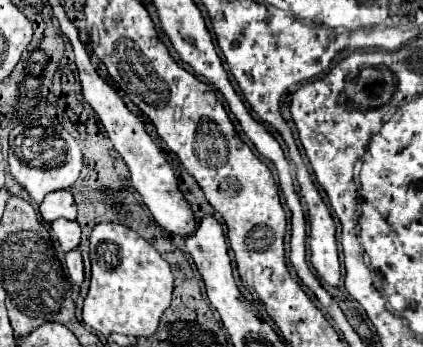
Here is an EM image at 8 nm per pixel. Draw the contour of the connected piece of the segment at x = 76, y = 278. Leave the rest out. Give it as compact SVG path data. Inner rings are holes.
M79 250L66 253L65 267L70 282L74 285L81 286L81 282L83 282L83 262L81 262L81 252Z

